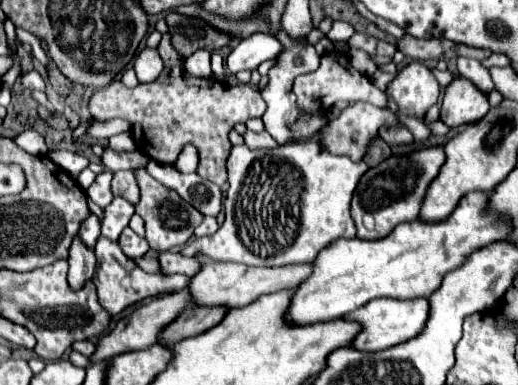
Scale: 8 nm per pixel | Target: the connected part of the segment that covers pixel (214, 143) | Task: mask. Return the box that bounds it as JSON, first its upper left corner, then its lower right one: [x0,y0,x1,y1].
[87,33,265,185]

